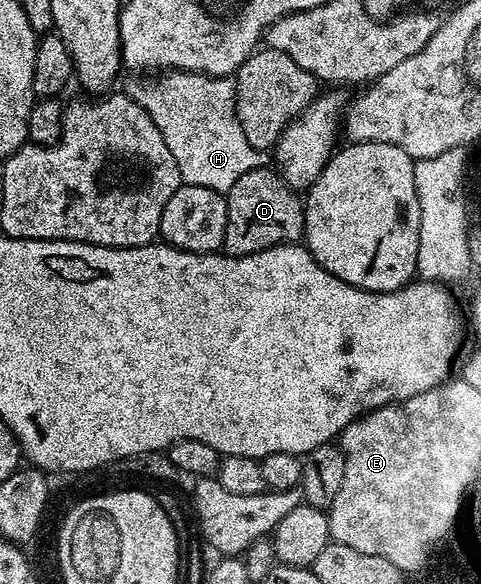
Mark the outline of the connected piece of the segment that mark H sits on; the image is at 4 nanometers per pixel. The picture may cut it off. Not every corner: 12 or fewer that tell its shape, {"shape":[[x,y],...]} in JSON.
{"shape":[[173,70],[125,86],[185,186],[226,195],[264,165],[235,83]]}

